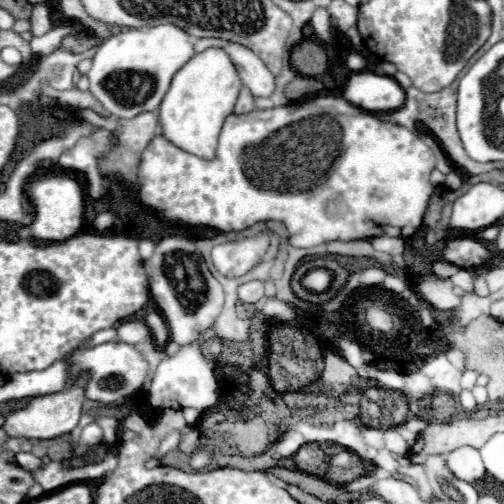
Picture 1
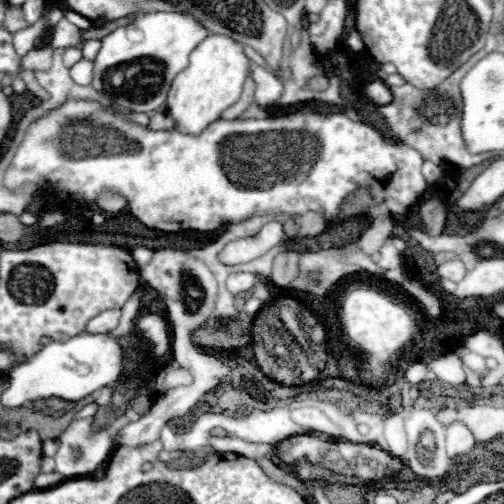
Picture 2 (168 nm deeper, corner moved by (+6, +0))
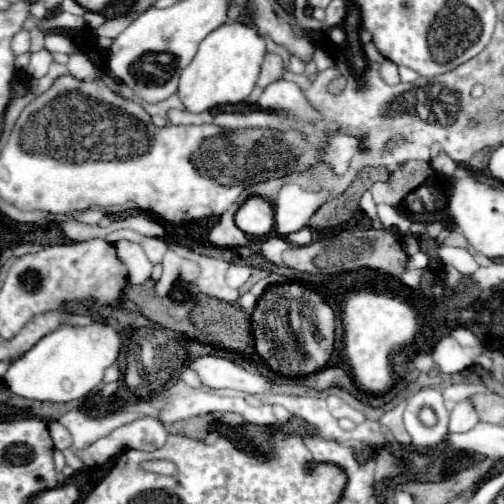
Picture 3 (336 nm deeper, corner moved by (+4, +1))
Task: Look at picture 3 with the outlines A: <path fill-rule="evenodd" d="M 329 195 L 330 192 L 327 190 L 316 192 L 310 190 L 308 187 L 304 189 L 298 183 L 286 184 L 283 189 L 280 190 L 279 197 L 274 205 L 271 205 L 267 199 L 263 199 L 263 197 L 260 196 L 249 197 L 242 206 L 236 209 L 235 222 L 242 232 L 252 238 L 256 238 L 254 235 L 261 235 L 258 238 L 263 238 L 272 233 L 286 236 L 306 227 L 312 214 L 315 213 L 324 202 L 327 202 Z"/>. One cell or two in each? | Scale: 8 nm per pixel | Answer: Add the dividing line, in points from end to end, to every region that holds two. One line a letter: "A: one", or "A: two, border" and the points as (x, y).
A: two, border (274, 205), (274, 219), (274, 232)

